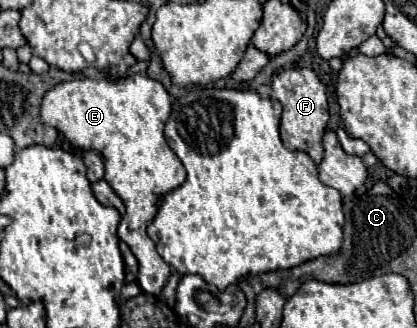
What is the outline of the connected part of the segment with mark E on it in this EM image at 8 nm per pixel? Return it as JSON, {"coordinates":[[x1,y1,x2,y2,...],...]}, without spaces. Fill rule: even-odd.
{"coordinates":[[133,74,119,82,111,82,105,78,99,78,99,80,83,78,83,80,61,82,45,94,45,100,41,104,41,122,43,124,57,128,71,142,73,148,95,150,101,154,103,164,105,164,105,180,117,192,117,196,125,202,126,213,118,226,117,235,121,241,129,244,131,252,135,254,135,258,139,262,137,280,139,280,141,290,149,292,153,296,161,294,171,270,169,270,169,264,157,254,155,242,147,236,147,226,155,218,163,196,169,194,171,190,175,190,177,186,181,186,187,176,181,160,175,156,175,152,169,148,169,144,165,142,165,136,163,136,163,128,165,128,169,114,171,114,171,96,163,88,163,84,157,80,151,80,147,76,141,76,141,74]]}

